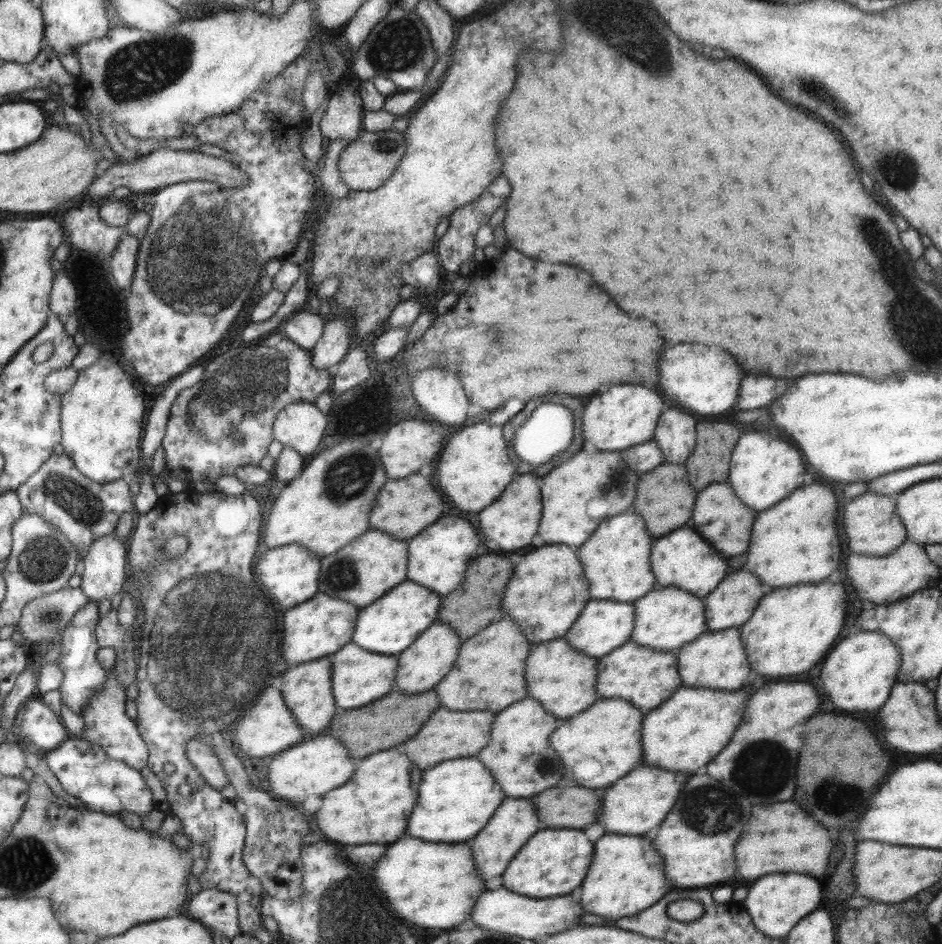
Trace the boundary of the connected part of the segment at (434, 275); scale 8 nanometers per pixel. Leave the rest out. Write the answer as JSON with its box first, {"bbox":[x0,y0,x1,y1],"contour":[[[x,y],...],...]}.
{"bbox":[397,251,443,294],"contour":[[[431,251],[418,256],[412,262],[400,265],[397,272],[404,284],[414,286],[415,289],[426,288],[428,292],[436,294],[440,275],[443,273],[442,267],[438,256]]]}

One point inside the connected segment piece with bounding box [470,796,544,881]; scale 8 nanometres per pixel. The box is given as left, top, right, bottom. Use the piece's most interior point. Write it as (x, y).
(515, 820)

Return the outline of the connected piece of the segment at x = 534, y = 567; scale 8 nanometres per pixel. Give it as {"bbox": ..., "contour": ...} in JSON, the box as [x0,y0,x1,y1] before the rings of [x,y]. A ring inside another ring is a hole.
{"bbox":[502,546,591,642],"contour":[[[542,546],[522,558],[514,568],[506,591],[502,595],[502,610],[520,626],[530,642],[548,642],[562,638],[576,622],[591,599],[589,582],[578,550],[570,546]]]}

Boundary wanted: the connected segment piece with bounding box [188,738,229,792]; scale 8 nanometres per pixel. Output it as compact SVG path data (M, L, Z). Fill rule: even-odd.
M200 738L188 742L188 760L194 764L195 770L198 770L202 778L216 790L223 792L223 788L228 786L229 778L222 769L218 754Z

